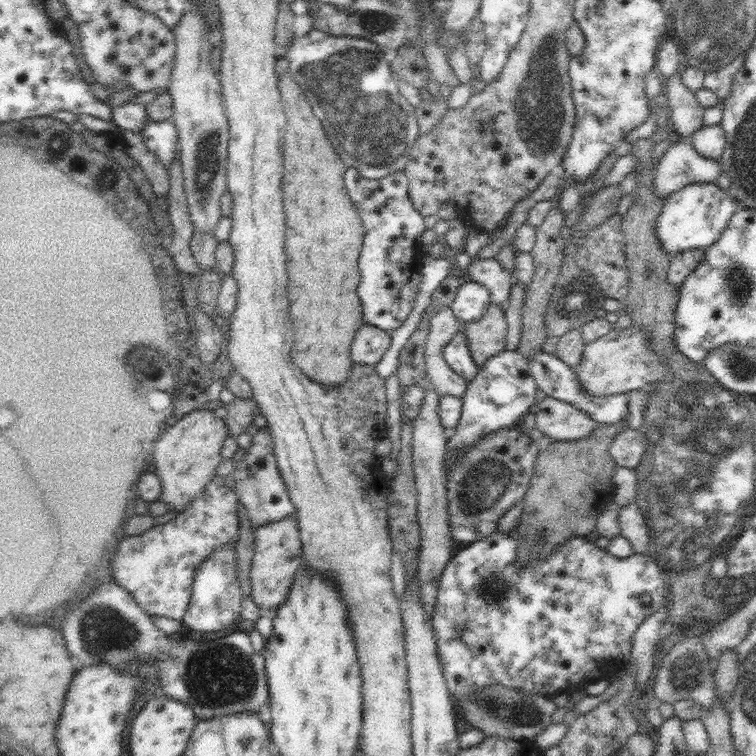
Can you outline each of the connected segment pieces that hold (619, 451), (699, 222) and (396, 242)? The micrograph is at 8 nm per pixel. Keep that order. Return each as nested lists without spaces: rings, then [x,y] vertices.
[[[624,427],[616,433],[609,448],[617,466],[635,469],[644,454],[647,436],[642,428]]]
[[[690,184],[672,193],[666,199],[658,216],[655,229],[663,249],[670,254],[696,248],[707,249],[726,230],[735,214],[735,204],[731,194],[714,184]]]
[[[348,168],[344,176],[348,194],[366,232],[358,260],[361,278],[357,293],[362,303],[363,322],[392,332],[409,317],[419,293],[415,287],[420,273],[416,247],[425,231],[425,218],[410,201],[409,181],[403,171],[373,180],[362,176],[356,168]]]

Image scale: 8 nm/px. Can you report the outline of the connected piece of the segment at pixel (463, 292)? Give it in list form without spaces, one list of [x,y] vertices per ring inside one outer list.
[[[466,278],[450,307],[460,320],[468,323],[480,320],[490,301],[491,296],[486,286]]]

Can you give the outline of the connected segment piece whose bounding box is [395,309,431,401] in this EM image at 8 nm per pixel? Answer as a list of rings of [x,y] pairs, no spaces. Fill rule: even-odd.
[[[425,309],[421,317],[421,323],[399,352],[399,363],[395,374],[399,380],[401,401],[407,388],[422,383],[425,378],[424,349],[431,327],[428,318],[430,316]]]

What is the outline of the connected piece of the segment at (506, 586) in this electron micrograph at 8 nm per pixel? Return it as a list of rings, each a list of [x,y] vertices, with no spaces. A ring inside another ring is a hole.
[[[497,529],[489,535],[478,537],[472,540],[467,547],[457,550],[453,557],[446,563],[440,582],[434,611],[431,617],[432,627],[434,627],[434,635],[438,641],[438,658],[444,671],[444,679],[451,696],[473,697],[476,693],[483,691],[488,686],[500,686],[518,689],[524,692],[543,694],[547,696],[555,696],[559,693],[571,693],[574,690],[584,690],[590,683],[597,680],[615,679],[620,671],[622,671],[631,661],[632,642],[636,630],[640,624],[646,620],[646,616],[656,613],[656,610],[665,603],[667,598],[668,579],[665,573],[658,566],[658,563],[652,556],[646,553],[632,553],[628,558],[621,559],[607,549],[602,549],[596,545],[591,537],[575,536],[555,550],[547,558],[542,558],[527,564],[525,568],[517,568],[514,559],[518,550],[519,536],[515,531],[502,532]],[[648,592],[650,594],[651,608],[644,605],[640,601],[640,594]]]

